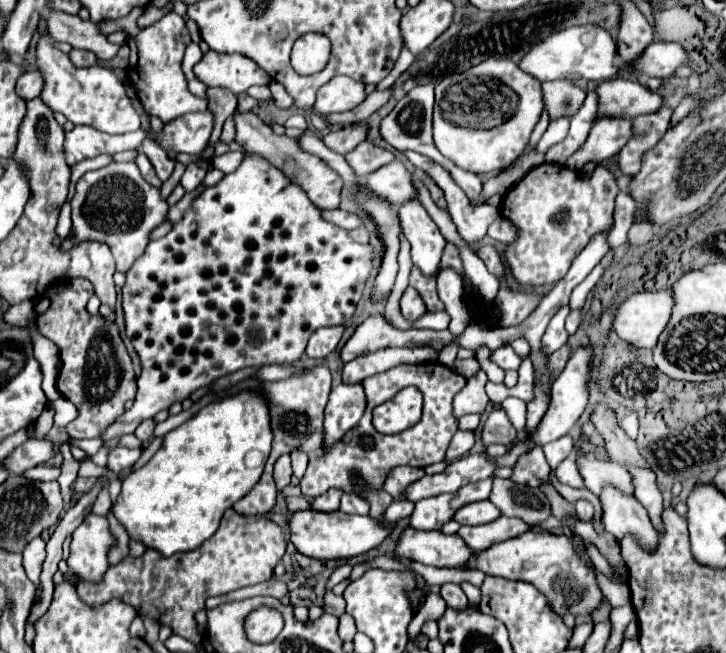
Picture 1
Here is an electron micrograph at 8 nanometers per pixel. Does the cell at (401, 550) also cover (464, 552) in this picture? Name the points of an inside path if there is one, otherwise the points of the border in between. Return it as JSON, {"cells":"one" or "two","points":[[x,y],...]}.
{"cells":"one","points":[[447,542]]}

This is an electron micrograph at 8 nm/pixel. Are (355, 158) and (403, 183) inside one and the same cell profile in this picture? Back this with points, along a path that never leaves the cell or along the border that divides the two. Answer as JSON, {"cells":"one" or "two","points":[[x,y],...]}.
{"cells":"two","points":[[365,181],[369,174],[378,170],[381,166],[390,164],[398,157]]}

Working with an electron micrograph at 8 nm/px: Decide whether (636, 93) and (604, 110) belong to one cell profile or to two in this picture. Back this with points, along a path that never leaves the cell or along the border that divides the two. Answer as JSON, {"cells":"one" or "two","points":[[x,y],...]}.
{"cells":"one","points":[[611,108]]}

